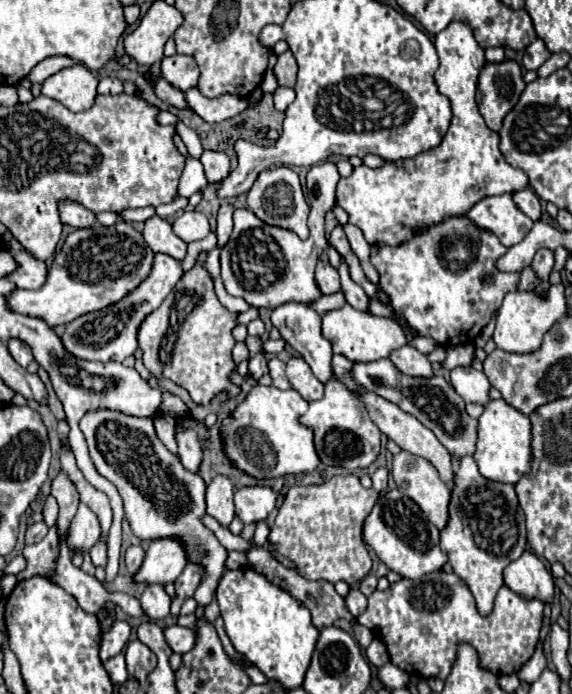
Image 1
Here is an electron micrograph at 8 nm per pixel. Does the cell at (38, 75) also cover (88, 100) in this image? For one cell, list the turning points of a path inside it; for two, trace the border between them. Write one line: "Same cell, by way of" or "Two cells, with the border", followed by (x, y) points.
Two cells, with the border (40, 93), (42, 85), (48, 77), (52, 77), (52, 75), (55, 75), (62, 69), (72, 67), (77, 62)

